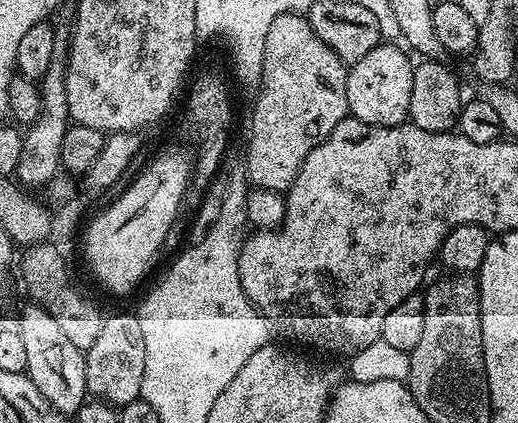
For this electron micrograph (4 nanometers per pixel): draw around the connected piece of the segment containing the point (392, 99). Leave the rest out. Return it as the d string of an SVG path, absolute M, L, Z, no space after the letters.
M382 43L367 51L363 59L352 62L345 74L345 86L349 112L355 119L368 125L406 124L415 65L409 62L410 54L404 48L401 49Z

